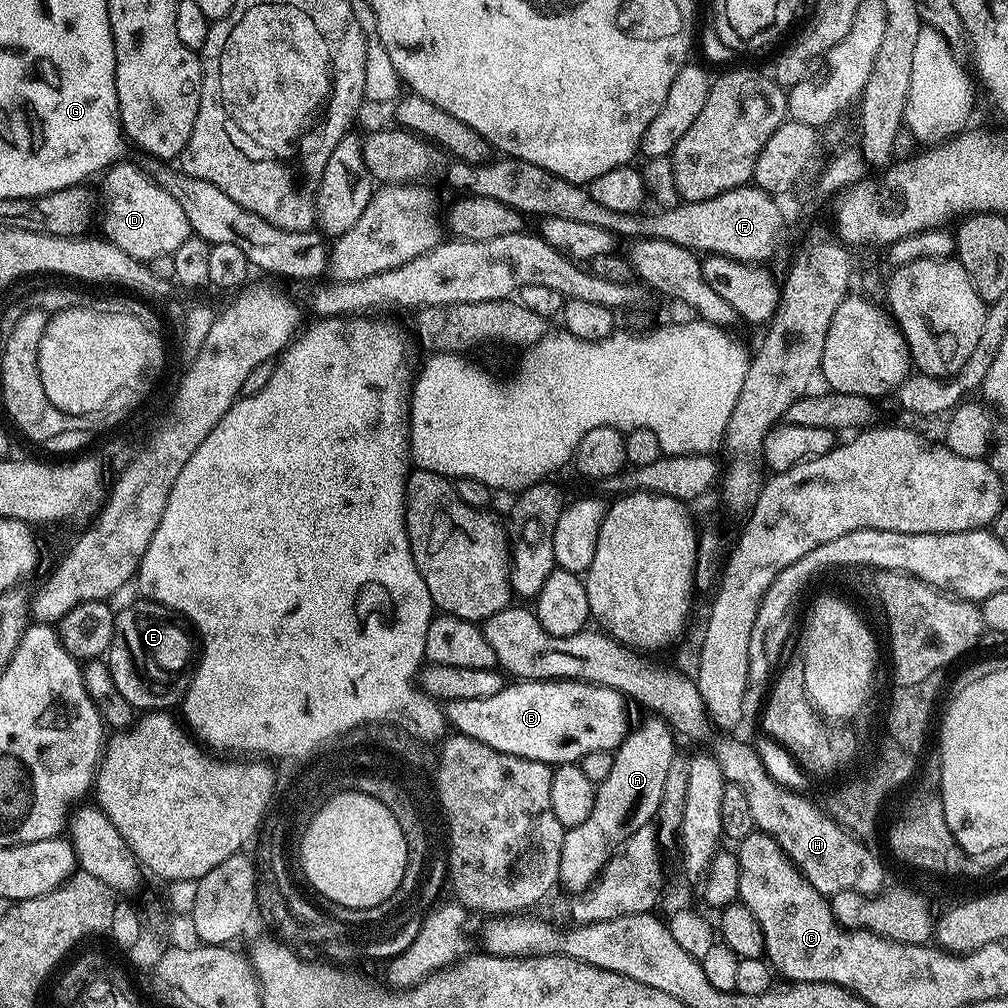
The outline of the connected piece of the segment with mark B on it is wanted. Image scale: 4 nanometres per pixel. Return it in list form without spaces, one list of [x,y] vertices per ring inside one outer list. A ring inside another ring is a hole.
[[[517,679],[505,683],[504,688],[490,698],[450,700],[443,705],[447,723],[451,727],[453,724],[459,735],[468,736],[478,745],[492,747],[507,755],[551,766],[577,763],[587,752],[612,752],[619,748],[630,731],[628,708],[629,701],[618,690],[587,684],[585,680]]]

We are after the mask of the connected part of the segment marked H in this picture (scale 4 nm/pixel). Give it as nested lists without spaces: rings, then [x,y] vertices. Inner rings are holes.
[[[732,734],[716,735],[720,736],[712,740],[711,759],[718,762],[725,781],[740,787],[746,794],[756,828],[780,843],[784,853],[796,863],[814,890],[830,898],[839,892],[860,892],[863,896],[871,896],[885,887],[884,868],[879,858],[864,845],[867,843],[863,839],[840,827],[821,805],[819,808],[806,797],[783,788],[746,741],[735,740]]]

